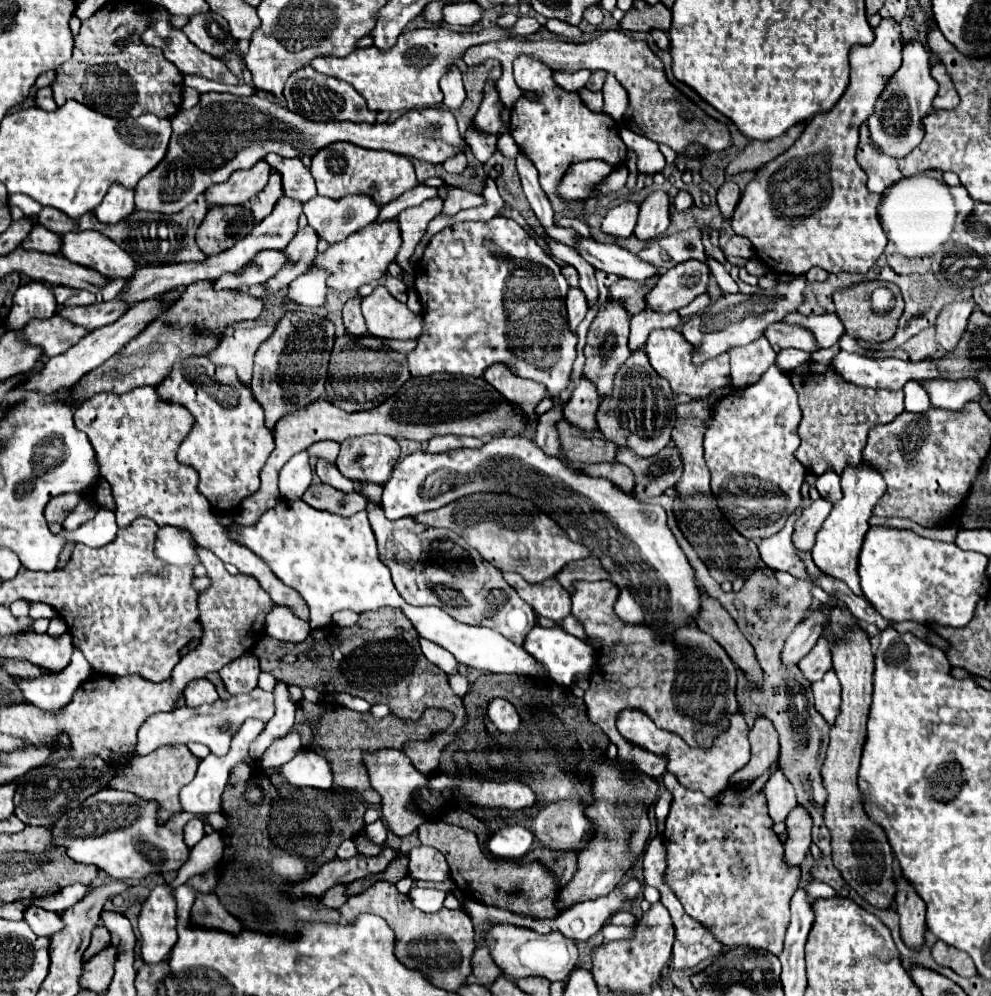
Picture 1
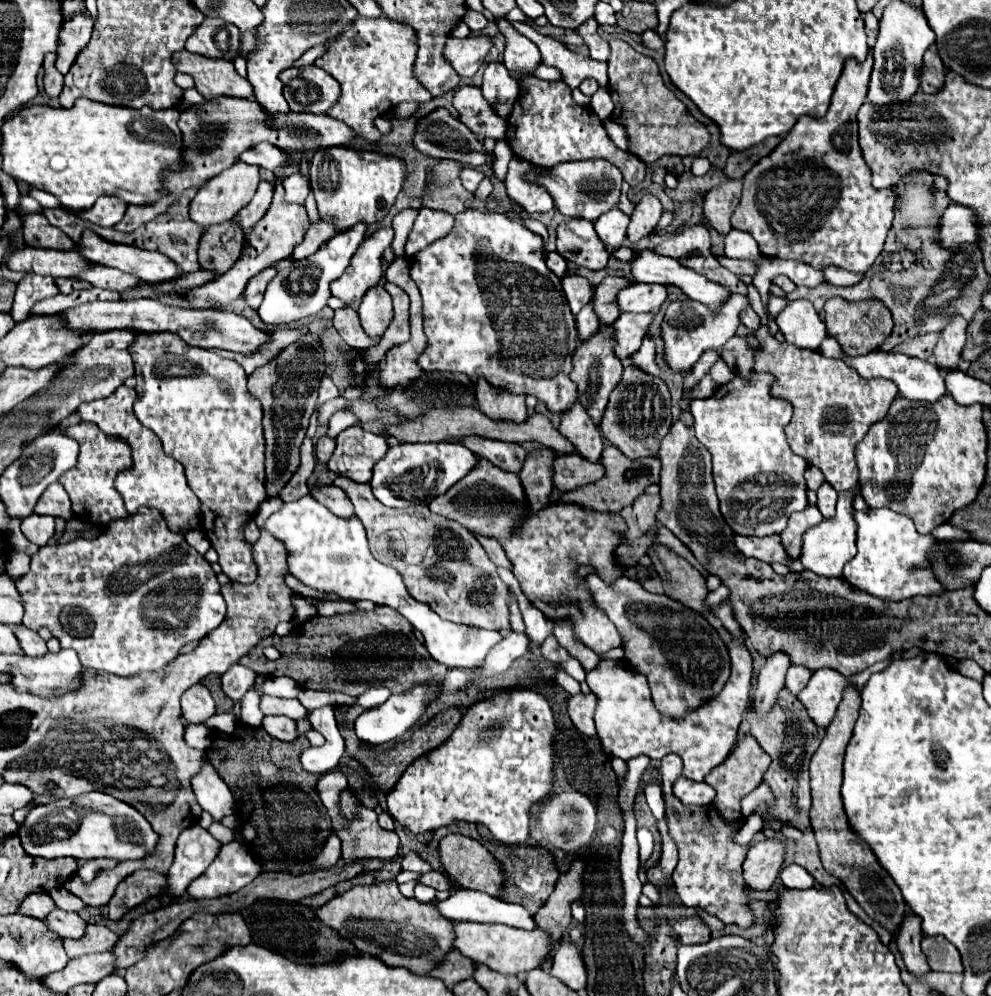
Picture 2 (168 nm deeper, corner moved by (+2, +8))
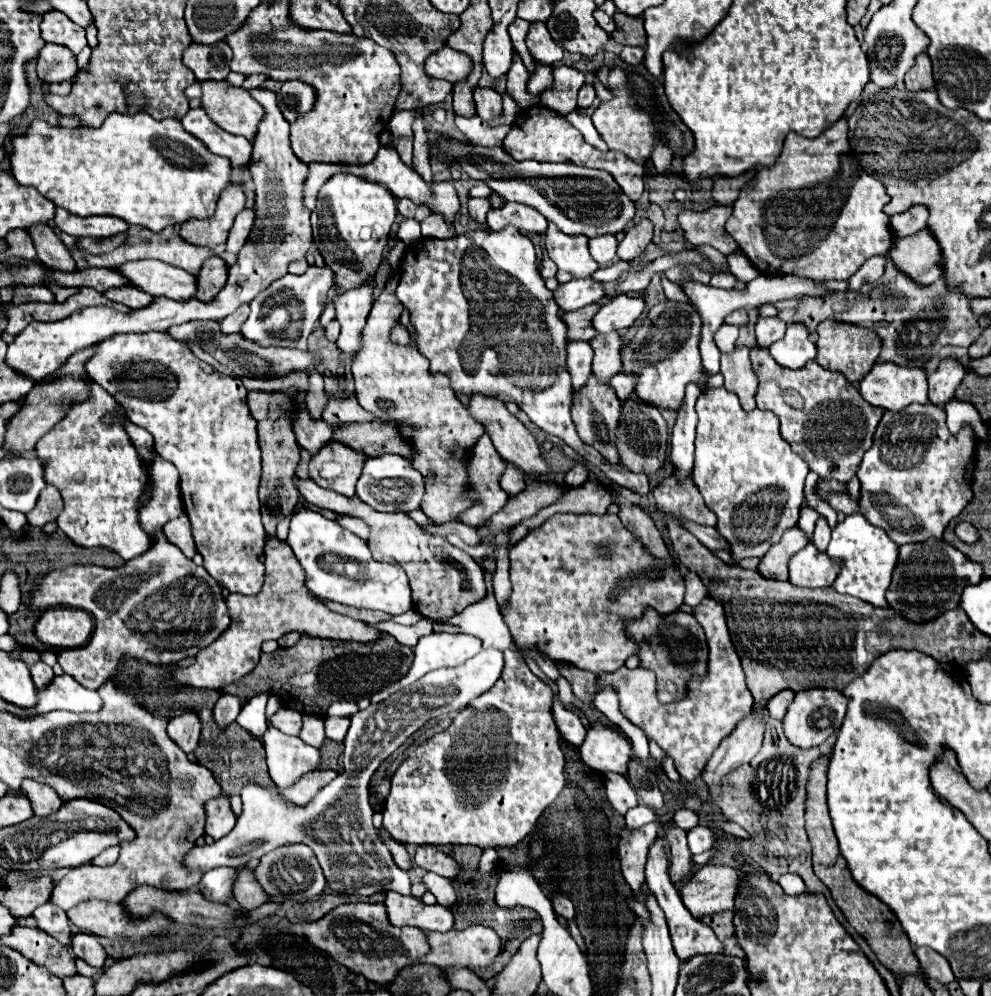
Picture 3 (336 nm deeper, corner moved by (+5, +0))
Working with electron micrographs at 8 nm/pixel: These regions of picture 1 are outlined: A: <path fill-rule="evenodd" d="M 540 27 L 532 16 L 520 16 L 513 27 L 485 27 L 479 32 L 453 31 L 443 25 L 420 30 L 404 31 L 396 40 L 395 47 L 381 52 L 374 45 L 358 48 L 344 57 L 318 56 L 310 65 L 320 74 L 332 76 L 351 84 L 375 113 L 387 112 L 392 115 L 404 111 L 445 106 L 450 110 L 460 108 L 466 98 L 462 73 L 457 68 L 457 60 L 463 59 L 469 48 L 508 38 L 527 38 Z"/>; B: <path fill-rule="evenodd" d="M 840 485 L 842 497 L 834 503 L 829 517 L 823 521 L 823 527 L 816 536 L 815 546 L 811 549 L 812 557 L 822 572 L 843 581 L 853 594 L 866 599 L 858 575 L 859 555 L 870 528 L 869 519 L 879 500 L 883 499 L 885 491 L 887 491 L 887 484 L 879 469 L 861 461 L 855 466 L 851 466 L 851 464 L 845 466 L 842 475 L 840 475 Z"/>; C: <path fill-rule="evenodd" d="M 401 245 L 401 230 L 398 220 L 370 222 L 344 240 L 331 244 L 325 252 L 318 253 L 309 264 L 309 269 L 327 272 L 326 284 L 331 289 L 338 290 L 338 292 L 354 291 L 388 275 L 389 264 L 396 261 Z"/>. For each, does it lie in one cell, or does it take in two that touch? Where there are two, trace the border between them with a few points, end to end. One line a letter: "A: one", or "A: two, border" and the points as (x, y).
A: two, border (456, 67), (454, 66), (439, 81), (439, 87), (443, 94), (443, 105)
B: one
C: one

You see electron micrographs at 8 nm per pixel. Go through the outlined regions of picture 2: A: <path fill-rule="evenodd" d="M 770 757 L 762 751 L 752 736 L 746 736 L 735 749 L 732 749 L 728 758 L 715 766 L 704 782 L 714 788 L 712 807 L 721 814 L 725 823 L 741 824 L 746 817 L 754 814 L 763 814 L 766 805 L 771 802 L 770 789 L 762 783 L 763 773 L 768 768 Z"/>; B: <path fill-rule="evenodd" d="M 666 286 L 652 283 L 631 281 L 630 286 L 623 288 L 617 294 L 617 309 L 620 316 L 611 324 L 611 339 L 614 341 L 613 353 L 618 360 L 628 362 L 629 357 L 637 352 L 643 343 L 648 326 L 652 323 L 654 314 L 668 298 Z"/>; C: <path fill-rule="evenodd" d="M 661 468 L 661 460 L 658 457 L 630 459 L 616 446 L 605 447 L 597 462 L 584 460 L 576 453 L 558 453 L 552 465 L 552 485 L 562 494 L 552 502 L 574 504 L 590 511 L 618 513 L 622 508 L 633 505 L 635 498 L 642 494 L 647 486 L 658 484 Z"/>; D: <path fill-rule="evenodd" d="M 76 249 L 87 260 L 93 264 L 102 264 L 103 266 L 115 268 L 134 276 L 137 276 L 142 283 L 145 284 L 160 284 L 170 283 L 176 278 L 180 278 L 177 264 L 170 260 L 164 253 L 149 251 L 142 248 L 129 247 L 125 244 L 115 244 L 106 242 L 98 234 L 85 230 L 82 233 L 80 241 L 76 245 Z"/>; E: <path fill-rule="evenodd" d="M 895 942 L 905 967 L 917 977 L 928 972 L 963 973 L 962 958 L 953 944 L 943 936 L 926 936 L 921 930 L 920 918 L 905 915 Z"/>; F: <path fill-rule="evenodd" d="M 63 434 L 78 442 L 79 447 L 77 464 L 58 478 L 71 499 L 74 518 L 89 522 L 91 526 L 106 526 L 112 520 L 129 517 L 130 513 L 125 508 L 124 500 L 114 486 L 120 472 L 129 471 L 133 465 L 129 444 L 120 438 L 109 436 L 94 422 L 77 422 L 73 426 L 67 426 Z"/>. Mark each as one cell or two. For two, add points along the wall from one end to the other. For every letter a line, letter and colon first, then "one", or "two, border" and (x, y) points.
A: two, border (762, 783), (759, 783), (740, 801), (741, 812), (745, 817)
B: two, border (654, 312), (637, 312), (620, 313)
C: two, border (597, 461), (604, 471), (599, 479), (562, 493)
D: one
E: two, border (924, 935), (920, 942), (920, 948), (926, 957), (931, 971)
F: one

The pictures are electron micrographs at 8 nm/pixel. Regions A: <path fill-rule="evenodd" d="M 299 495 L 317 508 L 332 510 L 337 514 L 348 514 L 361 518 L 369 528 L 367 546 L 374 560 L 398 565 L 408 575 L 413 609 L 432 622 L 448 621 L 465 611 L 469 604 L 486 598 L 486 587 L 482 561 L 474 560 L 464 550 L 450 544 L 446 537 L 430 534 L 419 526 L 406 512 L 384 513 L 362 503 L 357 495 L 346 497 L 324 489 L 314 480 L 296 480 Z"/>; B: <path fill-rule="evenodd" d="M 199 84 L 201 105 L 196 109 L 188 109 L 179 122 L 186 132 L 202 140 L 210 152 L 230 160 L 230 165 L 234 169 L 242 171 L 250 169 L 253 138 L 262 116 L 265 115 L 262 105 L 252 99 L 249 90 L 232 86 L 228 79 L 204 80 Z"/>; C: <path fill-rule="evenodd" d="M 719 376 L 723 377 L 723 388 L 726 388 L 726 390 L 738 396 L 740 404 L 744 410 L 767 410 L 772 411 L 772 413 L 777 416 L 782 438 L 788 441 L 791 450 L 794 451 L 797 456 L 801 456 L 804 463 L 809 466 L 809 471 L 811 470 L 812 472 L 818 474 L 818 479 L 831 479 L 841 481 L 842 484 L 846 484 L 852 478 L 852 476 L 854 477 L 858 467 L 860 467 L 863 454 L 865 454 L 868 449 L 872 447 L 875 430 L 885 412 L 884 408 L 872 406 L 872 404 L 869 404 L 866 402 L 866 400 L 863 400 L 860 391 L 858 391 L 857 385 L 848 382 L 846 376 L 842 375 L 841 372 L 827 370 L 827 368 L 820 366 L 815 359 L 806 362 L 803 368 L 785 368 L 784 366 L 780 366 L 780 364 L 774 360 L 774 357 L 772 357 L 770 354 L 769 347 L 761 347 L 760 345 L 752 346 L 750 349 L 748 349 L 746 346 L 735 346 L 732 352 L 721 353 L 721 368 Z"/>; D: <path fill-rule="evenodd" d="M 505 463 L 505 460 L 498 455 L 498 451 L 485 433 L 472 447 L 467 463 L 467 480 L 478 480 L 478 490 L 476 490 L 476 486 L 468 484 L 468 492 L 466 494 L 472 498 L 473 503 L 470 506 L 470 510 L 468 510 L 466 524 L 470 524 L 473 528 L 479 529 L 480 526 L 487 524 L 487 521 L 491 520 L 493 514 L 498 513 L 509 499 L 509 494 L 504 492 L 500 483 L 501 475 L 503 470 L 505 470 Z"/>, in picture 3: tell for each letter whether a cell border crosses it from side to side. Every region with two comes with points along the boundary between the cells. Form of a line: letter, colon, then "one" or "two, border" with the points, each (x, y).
A: one
B: two, border (201, 105), (205, 113), (223, 130), (231, 134), (239, 134), (252, 141)
C: two, border (749, 349), (750, 364), (758, 383), (754, 394), (757, 408)
D: one

